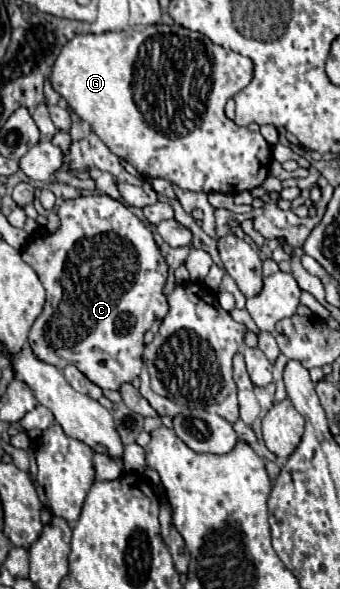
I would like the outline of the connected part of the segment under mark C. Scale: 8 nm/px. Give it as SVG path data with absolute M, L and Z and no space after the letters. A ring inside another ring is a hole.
M105 193L67 199L57 209L57 215L57 231L33 235L21 251L23 261L33 267L47 291L45 307L31 327L29 345L37 359L57 369L73 363L101 389L119 389L123 383L131 383L141 373L145 331L155 319L165 317L169 309L167 297L163 293L169 265L145 223L129 207ZM51 325L85 325L85 331L55 331Z

